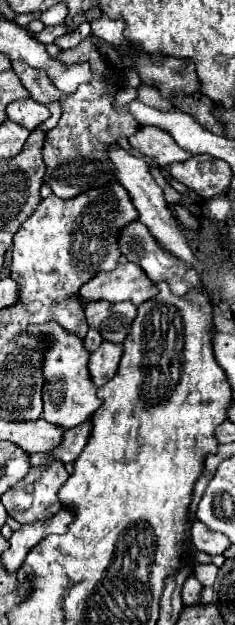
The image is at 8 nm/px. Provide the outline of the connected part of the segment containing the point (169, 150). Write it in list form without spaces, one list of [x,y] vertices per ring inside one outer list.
[[[140,127],[134,135],[128,137],[128,143],[138,153],[154,157],[160,163],[160,167],[166,167],[168,163],[176,161],[186,161],[188,157],[192,157],[192,153],[180,149],[174,143],[174,139],[158,127]]]

